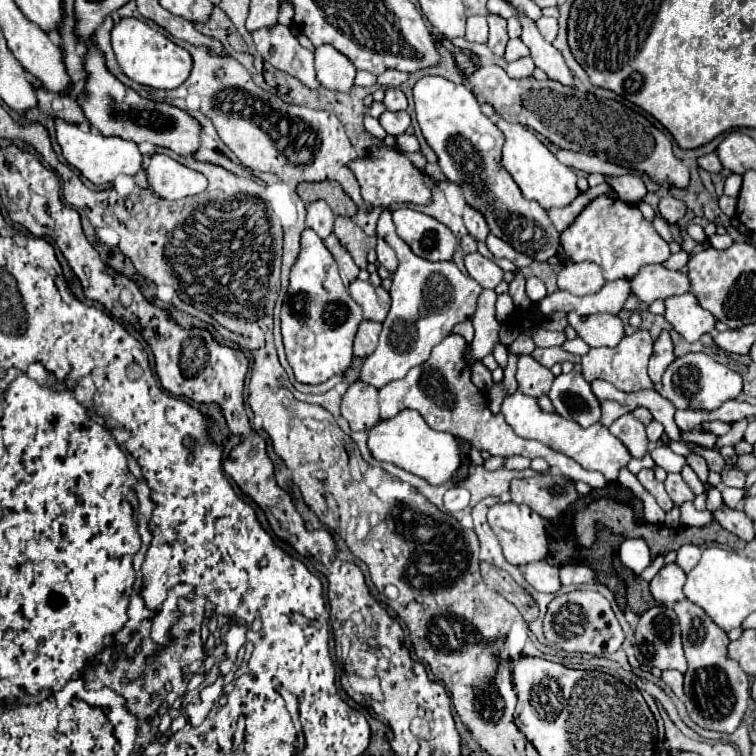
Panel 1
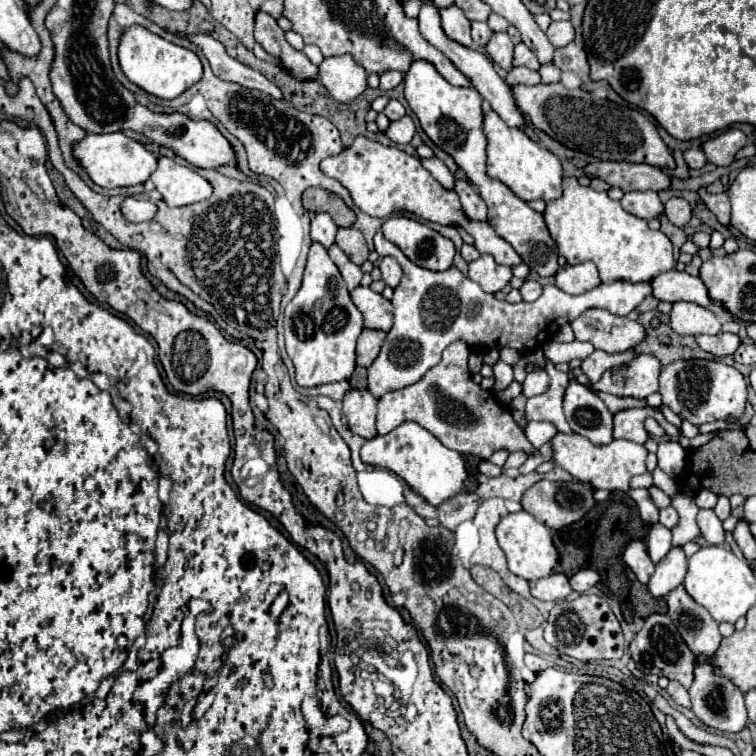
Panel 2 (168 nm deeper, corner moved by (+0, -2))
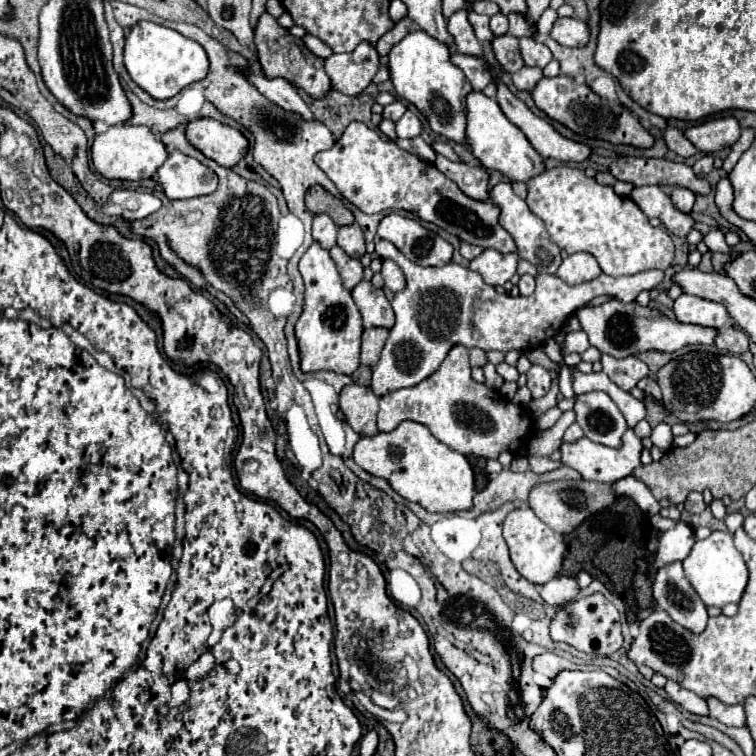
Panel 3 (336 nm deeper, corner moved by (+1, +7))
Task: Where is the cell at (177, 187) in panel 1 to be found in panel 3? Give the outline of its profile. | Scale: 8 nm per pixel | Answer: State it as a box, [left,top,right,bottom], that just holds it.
[156,150,218,200]

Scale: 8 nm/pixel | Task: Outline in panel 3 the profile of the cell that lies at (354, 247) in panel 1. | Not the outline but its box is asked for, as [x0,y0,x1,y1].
[338,224,366,258]

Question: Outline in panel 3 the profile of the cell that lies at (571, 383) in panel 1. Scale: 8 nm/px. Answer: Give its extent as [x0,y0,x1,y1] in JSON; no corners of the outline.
[574,392,628,448]

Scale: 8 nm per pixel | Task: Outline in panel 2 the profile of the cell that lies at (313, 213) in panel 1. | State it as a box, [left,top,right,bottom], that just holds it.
[311,213,337,249]

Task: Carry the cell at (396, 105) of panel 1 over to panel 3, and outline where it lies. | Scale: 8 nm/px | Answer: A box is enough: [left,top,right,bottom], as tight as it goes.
[382,100,406,122]

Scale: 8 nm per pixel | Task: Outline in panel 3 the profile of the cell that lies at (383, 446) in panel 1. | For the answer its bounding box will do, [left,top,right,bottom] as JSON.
[354,420,474,512]

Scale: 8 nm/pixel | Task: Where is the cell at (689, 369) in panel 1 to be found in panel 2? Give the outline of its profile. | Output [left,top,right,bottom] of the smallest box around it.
[659,359,747,425]

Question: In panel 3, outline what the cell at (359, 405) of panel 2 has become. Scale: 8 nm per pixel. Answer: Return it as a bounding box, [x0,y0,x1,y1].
[338,384,378,436]

